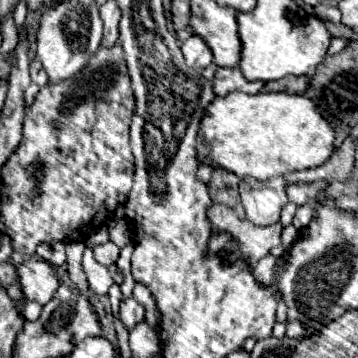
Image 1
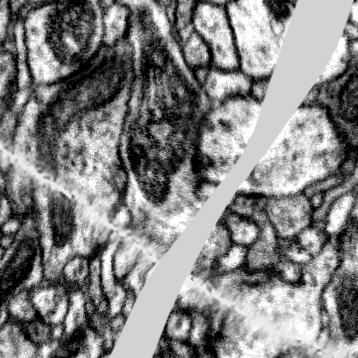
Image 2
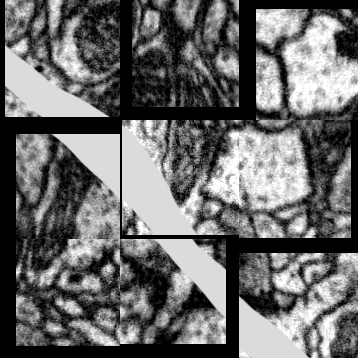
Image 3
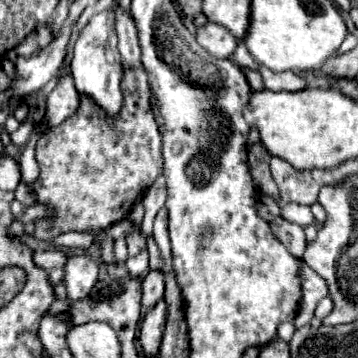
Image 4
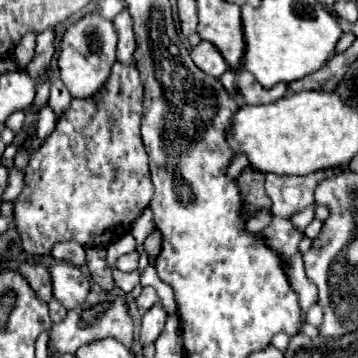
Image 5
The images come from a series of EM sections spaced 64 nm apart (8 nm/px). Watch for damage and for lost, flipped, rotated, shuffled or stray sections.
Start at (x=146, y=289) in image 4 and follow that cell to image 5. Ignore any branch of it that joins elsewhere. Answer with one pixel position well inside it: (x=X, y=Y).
(x=147, y=299)

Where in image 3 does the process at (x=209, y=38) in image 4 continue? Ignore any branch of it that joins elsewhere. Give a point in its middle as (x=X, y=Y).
(x=227, y=63)

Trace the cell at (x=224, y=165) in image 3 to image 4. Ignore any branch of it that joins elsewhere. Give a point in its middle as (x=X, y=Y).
(x=314, y=127)

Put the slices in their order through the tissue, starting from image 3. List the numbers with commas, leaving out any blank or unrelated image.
3, 2, 1, 5, 4

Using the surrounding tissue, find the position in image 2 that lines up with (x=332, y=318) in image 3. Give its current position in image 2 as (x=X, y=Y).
(x=339, y=289)

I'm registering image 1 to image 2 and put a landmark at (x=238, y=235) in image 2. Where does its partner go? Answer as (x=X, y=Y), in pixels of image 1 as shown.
(x=211, y=229)

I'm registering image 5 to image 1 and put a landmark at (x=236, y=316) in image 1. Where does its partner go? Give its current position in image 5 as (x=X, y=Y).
(x=264, y=312)

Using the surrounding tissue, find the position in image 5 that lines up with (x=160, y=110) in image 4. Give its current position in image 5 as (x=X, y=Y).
(x=148, y=126)

